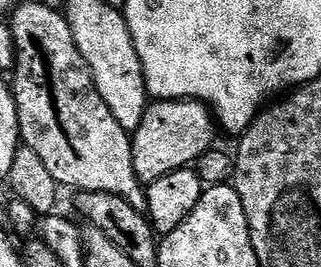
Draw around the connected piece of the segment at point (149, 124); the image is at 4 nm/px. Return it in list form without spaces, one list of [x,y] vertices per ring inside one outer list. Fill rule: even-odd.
[[[162,99],[149,102],[138,129],[131,132],[134,169],[147,185],[183,167],[192,167],[202,153],[213,150],[212,134],[218,131],[208,104],[198,99]]]

